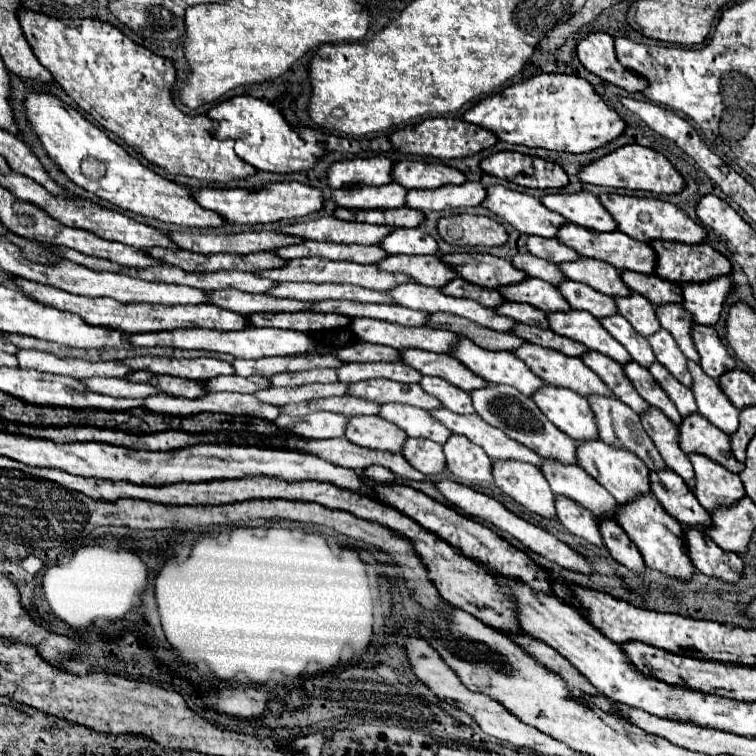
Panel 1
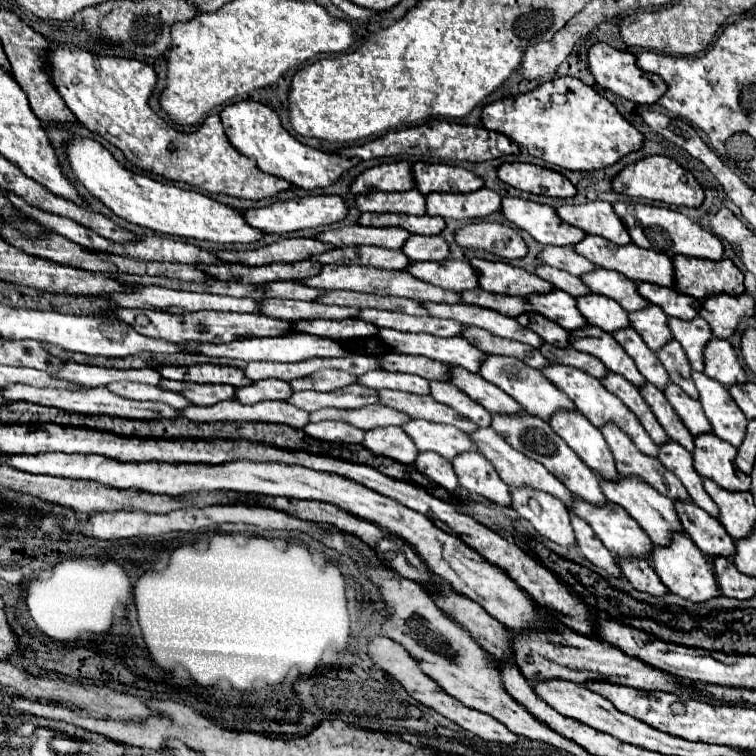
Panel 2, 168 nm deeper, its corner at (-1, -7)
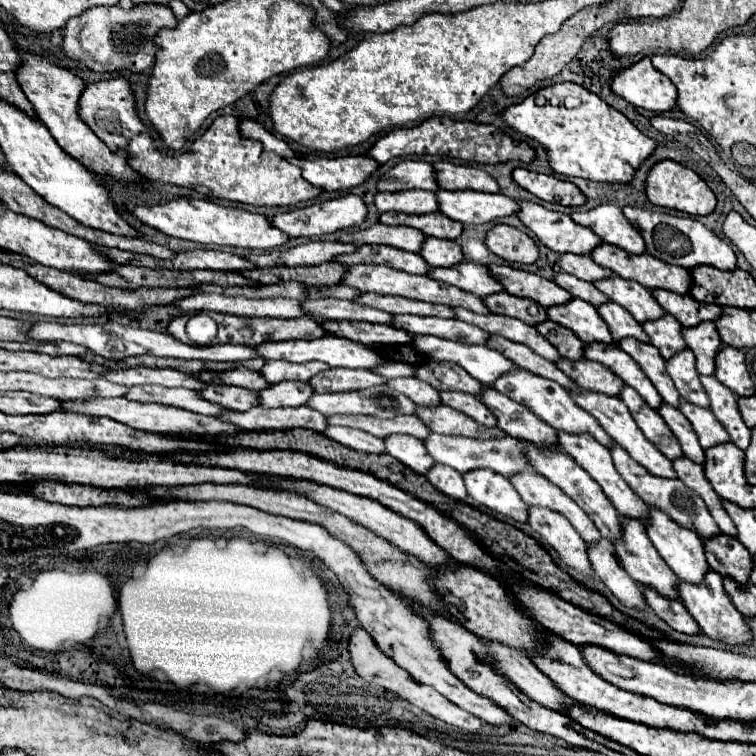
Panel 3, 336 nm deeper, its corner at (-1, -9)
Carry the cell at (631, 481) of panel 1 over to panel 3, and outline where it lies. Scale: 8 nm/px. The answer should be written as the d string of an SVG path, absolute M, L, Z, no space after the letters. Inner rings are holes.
M651 508L651 520L647 524L647 534L653 542L653 546L657 548L657 552L661 554L661 558L667 562L667 566L687 584L701 584L705 574L711 570L707 560L705 560L705 550L703 550L703 540L695 534L689 532L687 528L681 528L679 524L673 524L673 520L669 520L669 516L665 516L665 512L657 512L655 508Z

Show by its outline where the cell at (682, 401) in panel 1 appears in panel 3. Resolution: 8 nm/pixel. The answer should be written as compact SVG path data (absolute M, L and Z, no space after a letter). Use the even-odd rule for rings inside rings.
M681 400L679 410L693 424L693 428L695 428L695 432L699 436L699 442L703 446L703 450L707 450L711 446L717 446L717 444L729 442L727 430L721 426L721 422L713 416L713 412L709 408L705 410L705 408L699 408L695 404L689 404L689 402Z

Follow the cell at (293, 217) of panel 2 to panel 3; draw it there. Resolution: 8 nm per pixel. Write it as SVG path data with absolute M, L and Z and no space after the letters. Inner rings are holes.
M347 194L321 204L297 208L273 218L273 226L285 234L297 236L321 236L337 232L341 228L359 226L367 218L367 206L359 196Z

